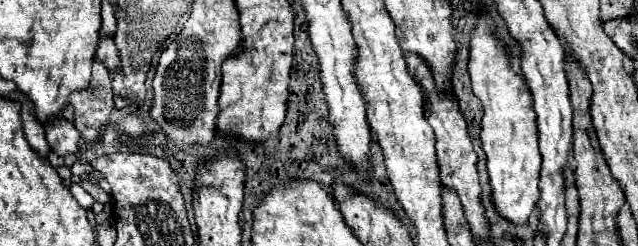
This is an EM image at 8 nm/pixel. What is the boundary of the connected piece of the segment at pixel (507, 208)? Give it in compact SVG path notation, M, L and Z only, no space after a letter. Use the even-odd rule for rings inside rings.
M483 16L483 22L475 26L475 34L471 36L469 74L473 92L485 108L479 138L487 156L491 202L505 220L523 226L529 222L529 214L539 200L541 154L537 144L537 122L531 106L531 92L527 90L523 76L511 70L509 52L503 50L503 44L495 38L495 34L491 34L491 26L493 20Z

